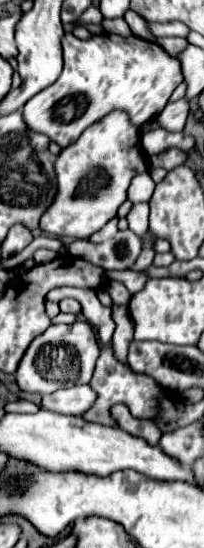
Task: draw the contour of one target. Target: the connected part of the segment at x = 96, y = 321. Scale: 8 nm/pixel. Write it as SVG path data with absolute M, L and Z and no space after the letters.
M56 287L48 293L50 301L62 301L64 297L74 297L80 305L82 305L82 315L86 317L86 321L96 329L98 339L106 345L112 339L112 333L116 329L116 323L112 319L112 309L104 307L98 301L96 291L90 289L76 289L76 287Z

